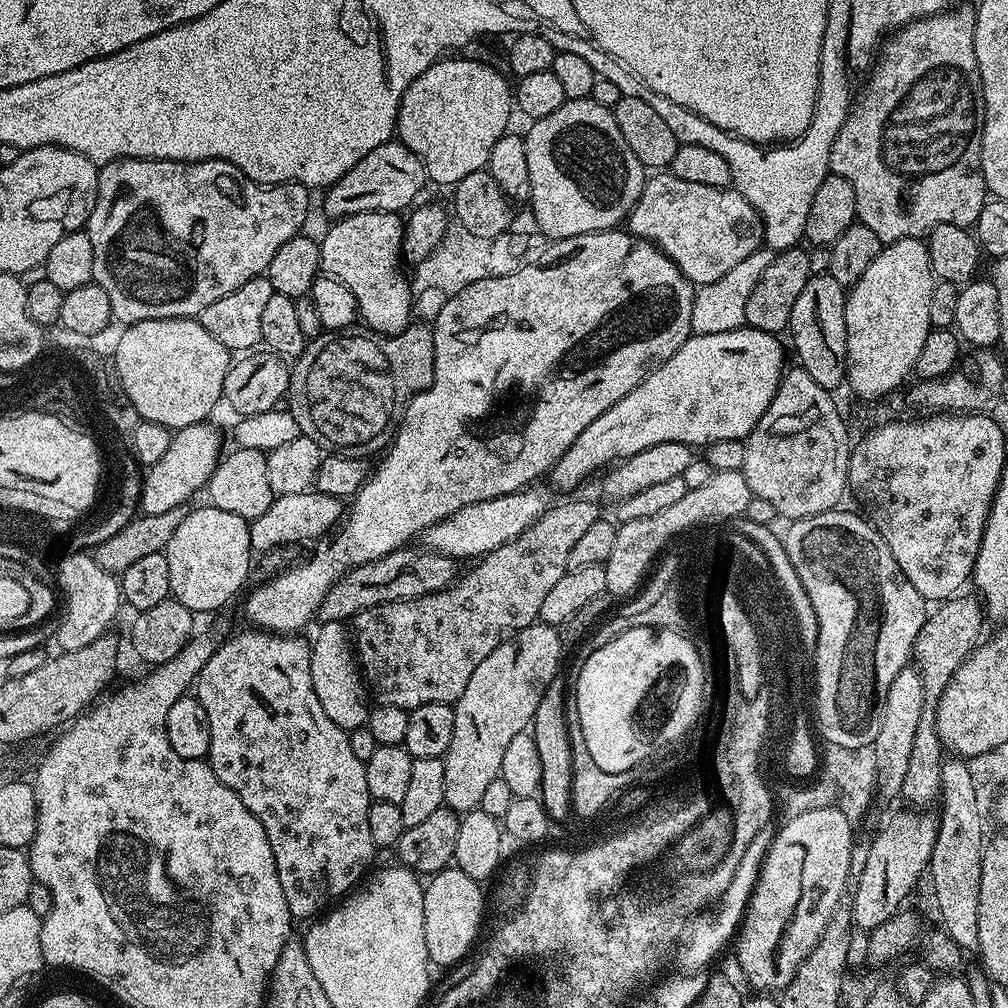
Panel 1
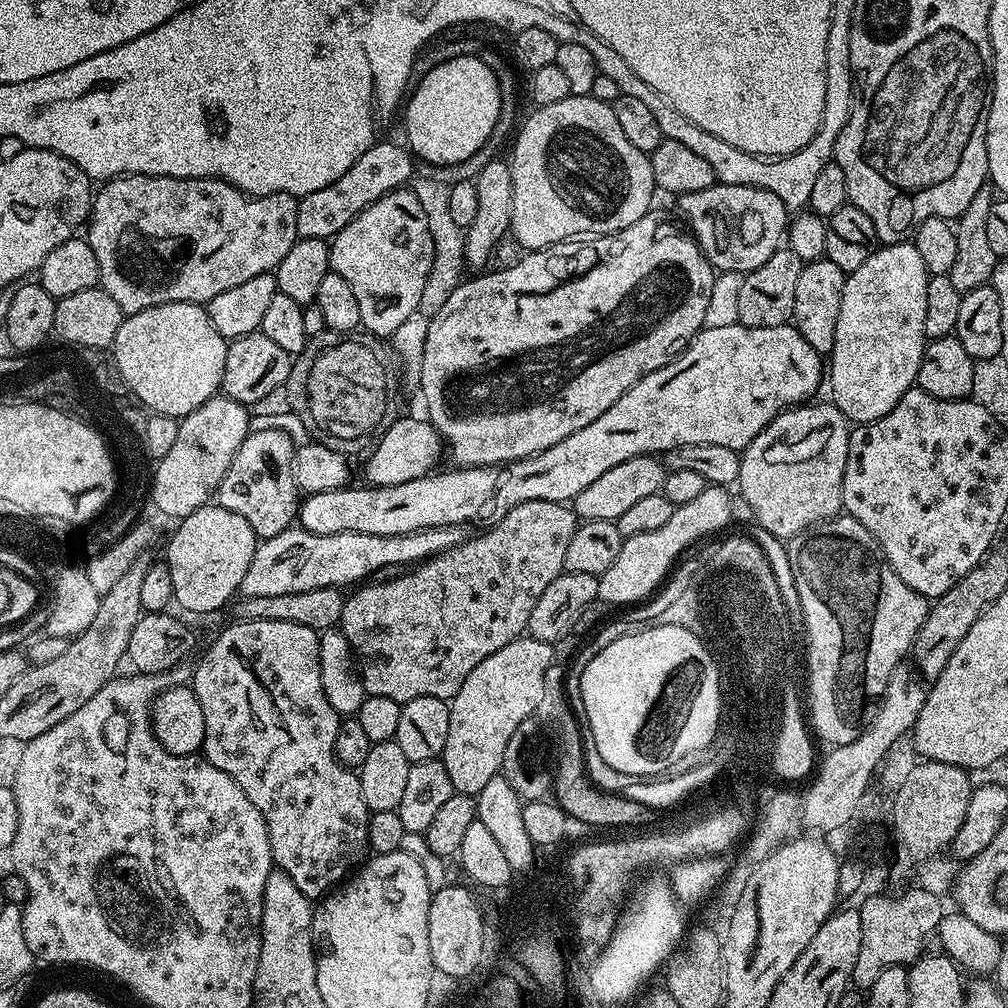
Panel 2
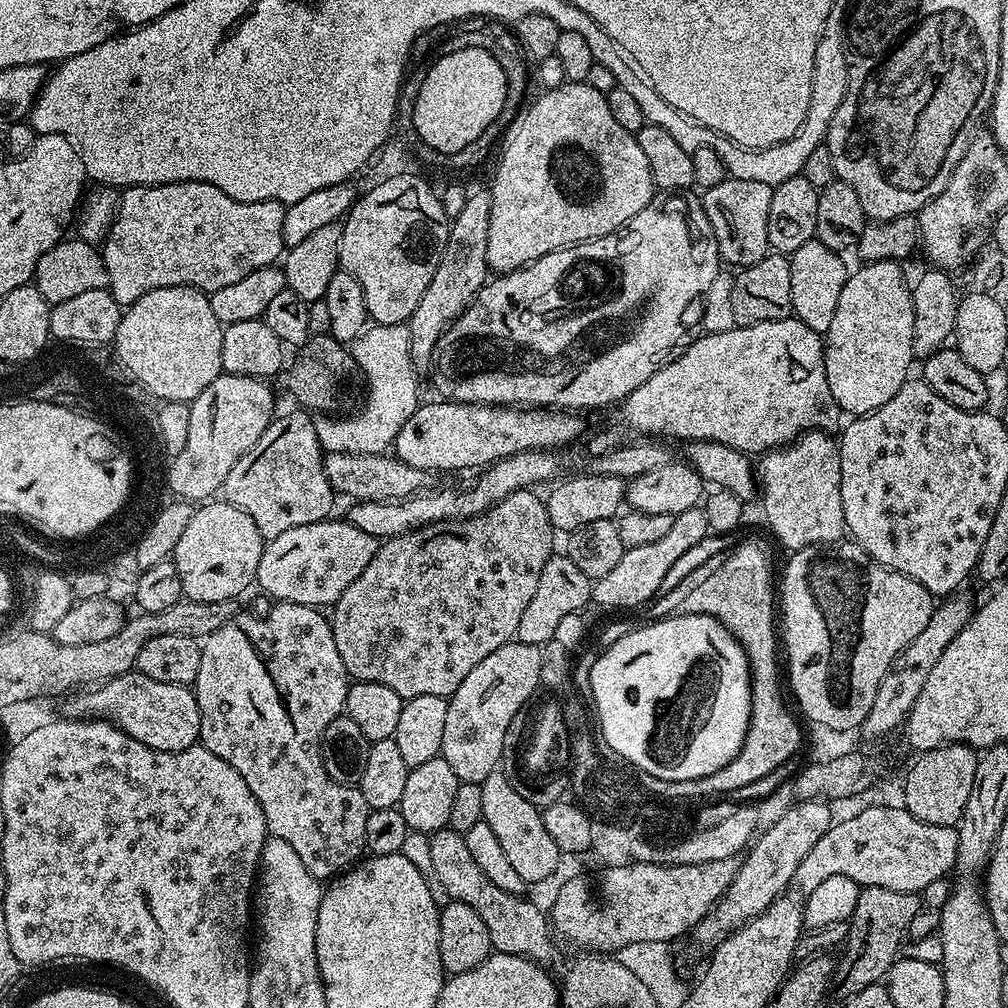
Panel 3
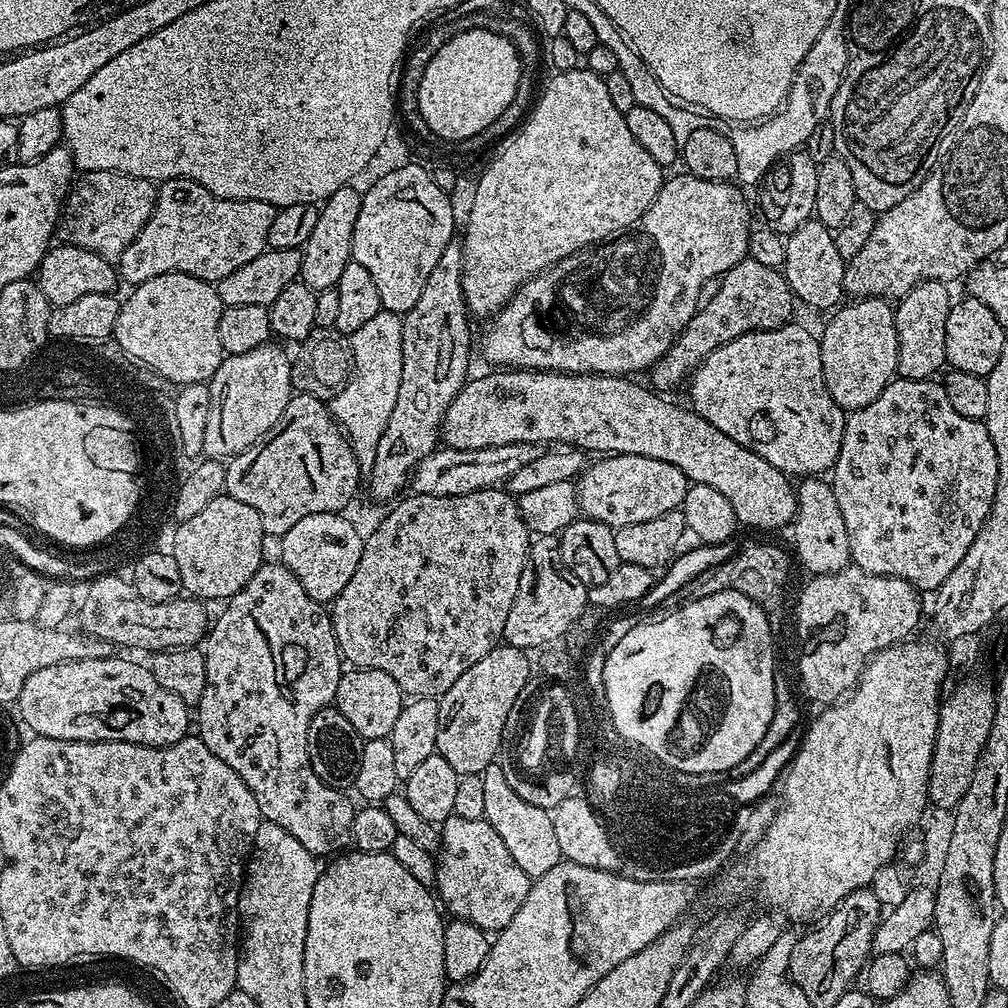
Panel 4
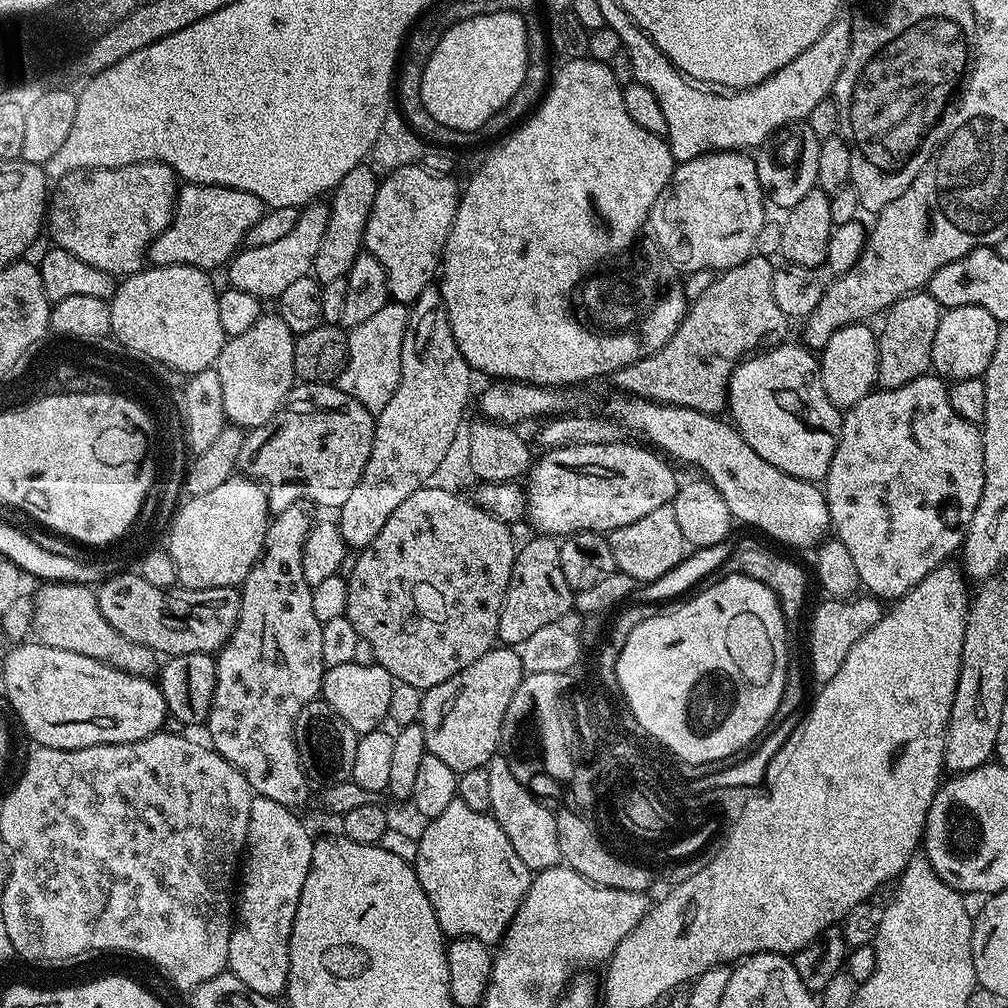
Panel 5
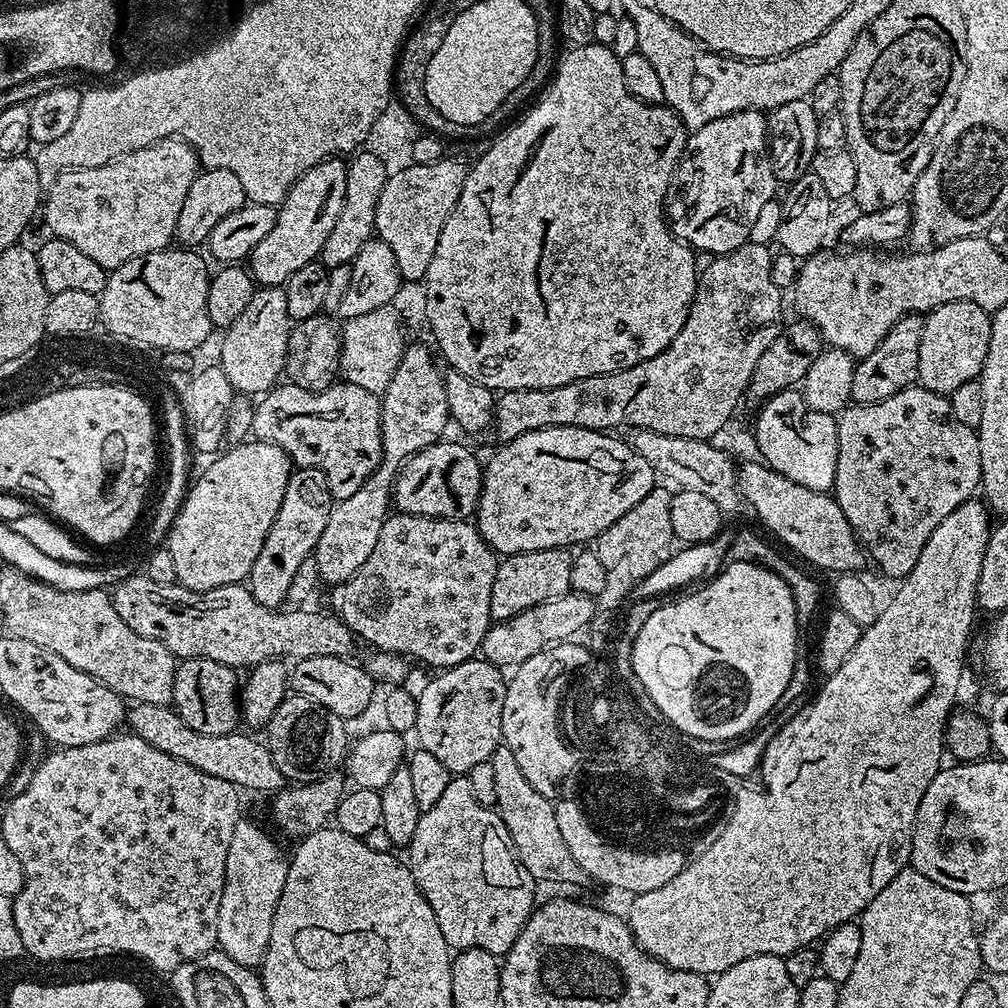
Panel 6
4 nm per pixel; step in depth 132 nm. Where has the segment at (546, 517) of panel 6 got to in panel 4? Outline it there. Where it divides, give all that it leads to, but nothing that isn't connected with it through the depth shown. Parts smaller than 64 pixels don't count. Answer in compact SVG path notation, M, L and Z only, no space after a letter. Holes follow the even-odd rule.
M608 454L593 459L580 473L575 486L581 513L587 519L609 524L615 530L634 526L634 522L647 522L649 518L658 518L658 514L666 514L666 510L680 508L689 483L686 474L682 474L678 466L670 466L670 462L658 462L658 458L642 458L634 454Z

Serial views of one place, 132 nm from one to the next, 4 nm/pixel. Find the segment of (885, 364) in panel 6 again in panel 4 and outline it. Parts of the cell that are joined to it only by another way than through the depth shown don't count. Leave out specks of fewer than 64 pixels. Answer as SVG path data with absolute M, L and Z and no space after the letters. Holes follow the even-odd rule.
M923 280L914 290L901 296L895 305L898 334L897 373L906 380L926 380L935 377L946 364L946 318L954 303L943 280Z

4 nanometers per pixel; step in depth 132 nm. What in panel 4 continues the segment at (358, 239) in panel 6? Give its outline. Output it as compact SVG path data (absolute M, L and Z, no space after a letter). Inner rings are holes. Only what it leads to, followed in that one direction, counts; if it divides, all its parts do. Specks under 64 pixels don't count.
M351 186L334 190L328 200L319 205L318 222L314 226L314 234L304 243L300 252L299 279L310 286L316 293L335 288L338 278L342 278L342 270L353 260L352 243L354 242L354 222L358 222L358 210L362 210L363 195Z

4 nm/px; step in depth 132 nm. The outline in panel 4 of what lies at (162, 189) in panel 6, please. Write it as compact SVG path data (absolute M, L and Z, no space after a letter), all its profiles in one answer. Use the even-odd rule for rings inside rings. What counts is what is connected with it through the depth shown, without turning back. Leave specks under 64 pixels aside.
M85 172L77 175L64 198L64 205L60 207L60 219L56 222L59 239L63 243L90 250L98 254L98 258L119 261L122 250L126 250L126 246L130 246L130 242L138 238L142 226L146 226L156 205L157 191L157 185L153 181L134 178L121 172Z

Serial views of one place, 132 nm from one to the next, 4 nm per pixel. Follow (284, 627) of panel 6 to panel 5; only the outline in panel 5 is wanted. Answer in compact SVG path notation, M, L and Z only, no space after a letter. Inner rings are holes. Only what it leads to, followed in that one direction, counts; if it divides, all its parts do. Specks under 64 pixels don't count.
M121 571L117 575L107 577L99 585L96 592L98 606L102 610L102 618L118 630L118 634L126 634L130 642L138 642L142 646L151 648L161 657L167 658L178 654L209 654L219 653L224 643L232 637L232 631L240 621L240 593L236 588L185 588L177 586L173 589L150 586L146 578L142 578L135 571Z

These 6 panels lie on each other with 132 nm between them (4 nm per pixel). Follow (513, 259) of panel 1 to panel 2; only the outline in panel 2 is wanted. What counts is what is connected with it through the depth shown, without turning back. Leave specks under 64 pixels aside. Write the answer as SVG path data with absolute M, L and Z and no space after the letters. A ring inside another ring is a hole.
M419 177L412 186L416 197L425 211L427 222L430 224L432 241L435 244L434 258L431 262L431 274L426 280L425 289L419 298L417 312L423 317L431 319L434 314L438 314L443 303L449 300L450 294L462 282L465 269L464 263L464 235L462 229L454 223L454 218L450 215L449 206L449 186L442 182L435 182L433 179Z

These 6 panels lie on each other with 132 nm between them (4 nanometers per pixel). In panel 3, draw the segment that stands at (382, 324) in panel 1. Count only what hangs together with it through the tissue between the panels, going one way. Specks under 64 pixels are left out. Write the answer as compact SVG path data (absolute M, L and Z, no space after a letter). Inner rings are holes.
M412 172L392 177L388 181L367 189L353 204L342 223L342 246L340 247L340 268L354 274L366 294L366 310L377 324L403 324L412 319L434 270L446 250L450 217L442 210L437 189L432 189L422 177Z

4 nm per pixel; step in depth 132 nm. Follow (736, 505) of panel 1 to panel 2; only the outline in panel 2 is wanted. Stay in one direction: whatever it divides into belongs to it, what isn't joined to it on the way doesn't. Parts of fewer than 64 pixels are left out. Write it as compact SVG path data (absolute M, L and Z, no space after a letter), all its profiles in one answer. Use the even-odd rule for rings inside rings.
M705 486L702 494L691 502L677 504L674 514L658 530L646 530L646 534L634 534L624 537L622 550L618 550L618 558L614 558L610 570L598 577L598 597L608 604L636 604L648 595L657 591L656 580L663 575L663 569L673 567L688 552L689 541L699 543L705 538L715 537L715 532L723 530L727 524L733 523L733 497L728 496L729 489L724 486Z

